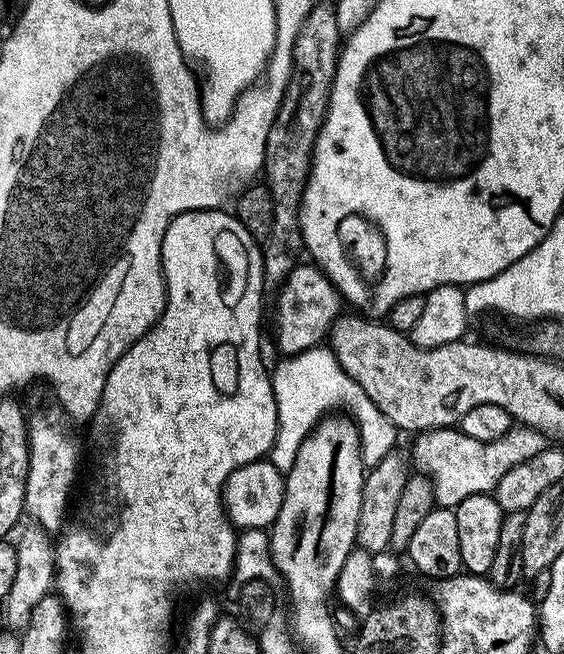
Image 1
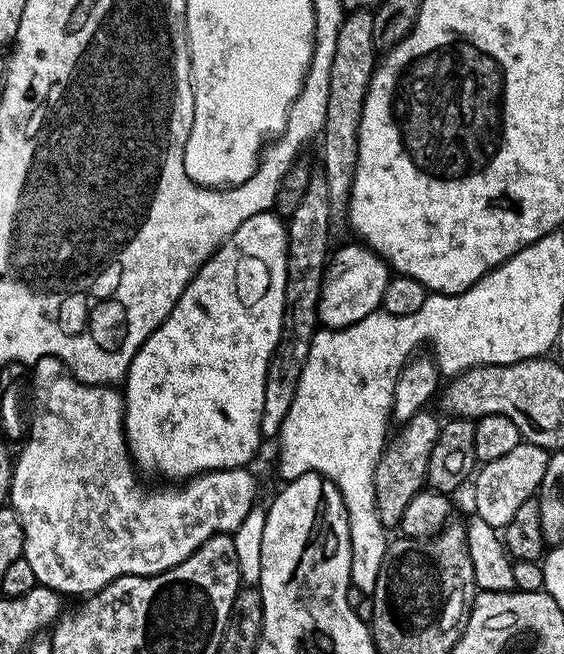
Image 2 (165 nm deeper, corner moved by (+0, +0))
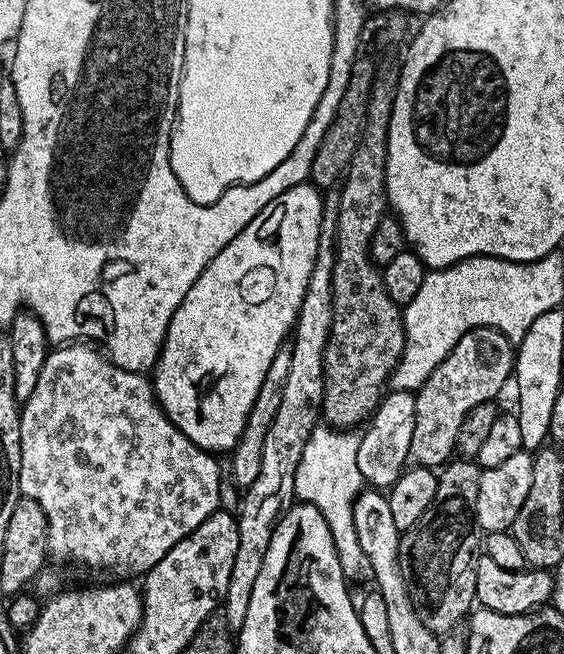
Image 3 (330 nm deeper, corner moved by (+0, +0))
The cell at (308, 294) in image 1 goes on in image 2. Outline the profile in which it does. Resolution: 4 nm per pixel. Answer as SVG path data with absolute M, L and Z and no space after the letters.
M363 242L344 244L331 253L328 267L324 269L324 281L320 284L320 301L316 310L316 319L325 329L354 326L354 322L362 322L366 314L381 311L382 294L386 294L386 286L390 279L390 269L386 261L373 248Z

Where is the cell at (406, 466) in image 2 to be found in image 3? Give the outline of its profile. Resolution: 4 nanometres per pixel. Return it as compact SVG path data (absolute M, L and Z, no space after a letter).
M475 328L462 334L462 338L458 338L454 350L450 350L450 354L446 354L446 358L437 366L434 374L430 374L430 378L426 378L422 387L415 389L414 434L410 438L410 454L408 455L409 461L415 467L436 470L447 465L448 461L453 459L456 452L458 429L462 427L462 421L466 419L466 414L470 414L470 410L474 410L474 406L482 406L482 402L497 399L496 395L503 390L507 380L509 383L510 377L513 375L513 357L514 345L496 328Z

